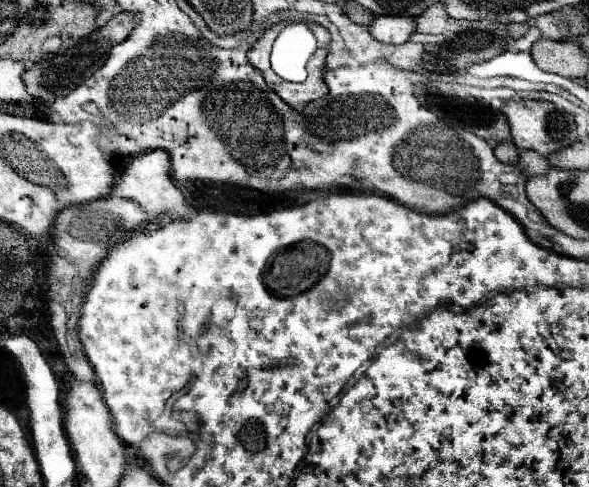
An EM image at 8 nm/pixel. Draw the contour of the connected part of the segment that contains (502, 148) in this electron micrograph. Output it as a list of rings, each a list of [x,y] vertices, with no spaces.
[[[503,141],[495,147],[495,157],[501,161],[501,163],[517,163],[519,159],[519,151],[517,147],[511,143],[511,141]]]

